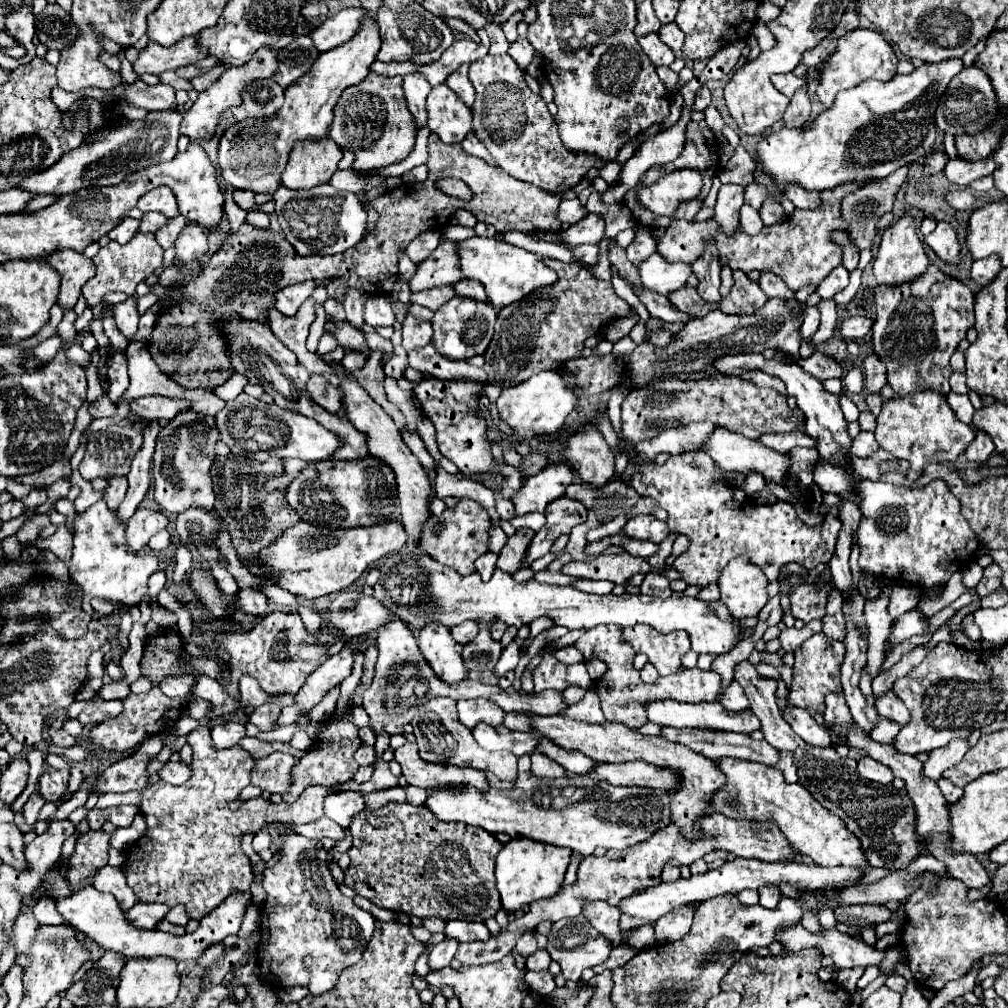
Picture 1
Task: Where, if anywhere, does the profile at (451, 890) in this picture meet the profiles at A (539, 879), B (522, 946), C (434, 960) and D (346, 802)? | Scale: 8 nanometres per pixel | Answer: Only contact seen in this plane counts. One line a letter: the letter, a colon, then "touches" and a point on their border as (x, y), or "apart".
A: touches (494, 877)
B: apart
C: apart
D: touches (353, 817)

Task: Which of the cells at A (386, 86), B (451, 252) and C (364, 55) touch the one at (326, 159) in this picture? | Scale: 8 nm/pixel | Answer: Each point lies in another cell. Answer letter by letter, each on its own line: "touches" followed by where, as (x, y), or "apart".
A: touches (335, 142)
B: apart
C: touches (291, 149)

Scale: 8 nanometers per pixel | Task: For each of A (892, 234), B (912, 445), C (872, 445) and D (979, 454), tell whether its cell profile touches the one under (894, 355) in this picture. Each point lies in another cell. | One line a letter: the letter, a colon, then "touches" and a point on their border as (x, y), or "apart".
A: touches (907, 281)
B: touches (922, 390)
C: apart
D: apart

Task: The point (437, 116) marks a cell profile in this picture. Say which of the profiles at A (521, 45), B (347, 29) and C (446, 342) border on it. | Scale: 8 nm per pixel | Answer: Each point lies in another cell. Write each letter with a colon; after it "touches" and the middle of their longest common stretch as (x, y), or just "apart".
A: apart
B: apart
C: apart

